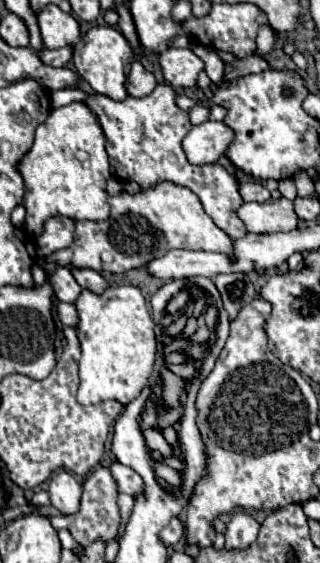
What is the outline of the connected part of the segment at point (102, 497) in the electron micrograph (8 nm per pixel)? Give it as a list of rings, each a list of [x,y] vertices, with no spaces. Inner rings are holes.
[[[100,466],[96,468],[84,482],[84,492],[82,492],[82,502],[80,502],[80,510],[78,514],[72,514],[72,516],[50,516],[50,524],[54,526],[56,530],[60,528],[68,528],[74,536],[74,540],[82,546],[88,546],[92,544],[96,538],[102,538],[102,540],[112,540],[118,532],[118,524],[120,524],[120,514],[118,514],[118,506],[116,506],[116,496],[118,496],[118,490],[116,490],[116,482],[110,474],[108,468]]]

